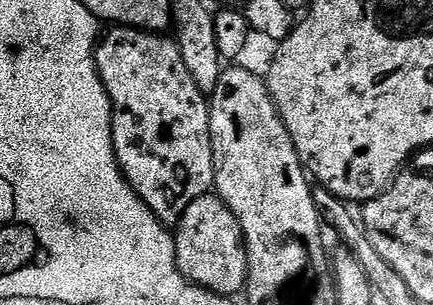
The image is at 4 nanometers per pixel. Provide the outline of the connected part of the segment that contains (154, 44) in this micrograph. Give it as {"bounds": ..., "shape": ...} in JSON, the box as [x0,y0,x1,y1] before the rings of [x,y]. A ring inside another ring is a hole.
{"bounds":[94,27,214,227],"shape":[[[114,27],[110,30],[112,31],[107,37],[105,34],[99,40],[94,51],[94,58],[100,79],[108,91],[110,105],[114,109],[112,111],[112,139],[114,140],[114,151],[118,155],[118,166],[122,168],[127,183],[134,188],[139,199],[158,216],[159,221],[167,227],[174,227],[182,220],[184,211],[197,197],[207,196],[214,189],[214,156],[210,142],[210,102],[207,94],[202,93],[200,87],[196,87],[192,75],[188,75],[188,67],[184,67],[184,55],[180,55],[177,40],[171,39],[169,36],[166,38],[166,35],[161,32],[149,32],[139,28]]]}

